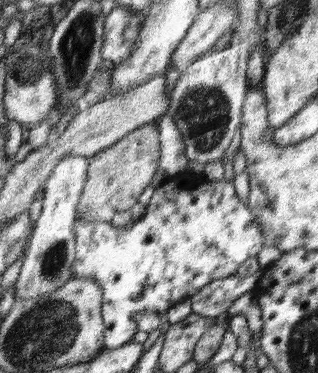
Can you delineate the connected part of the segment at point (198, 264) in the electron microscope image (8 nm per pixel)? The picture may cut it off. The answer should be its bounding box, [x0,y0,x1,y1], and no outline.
[73,181,265,350]

